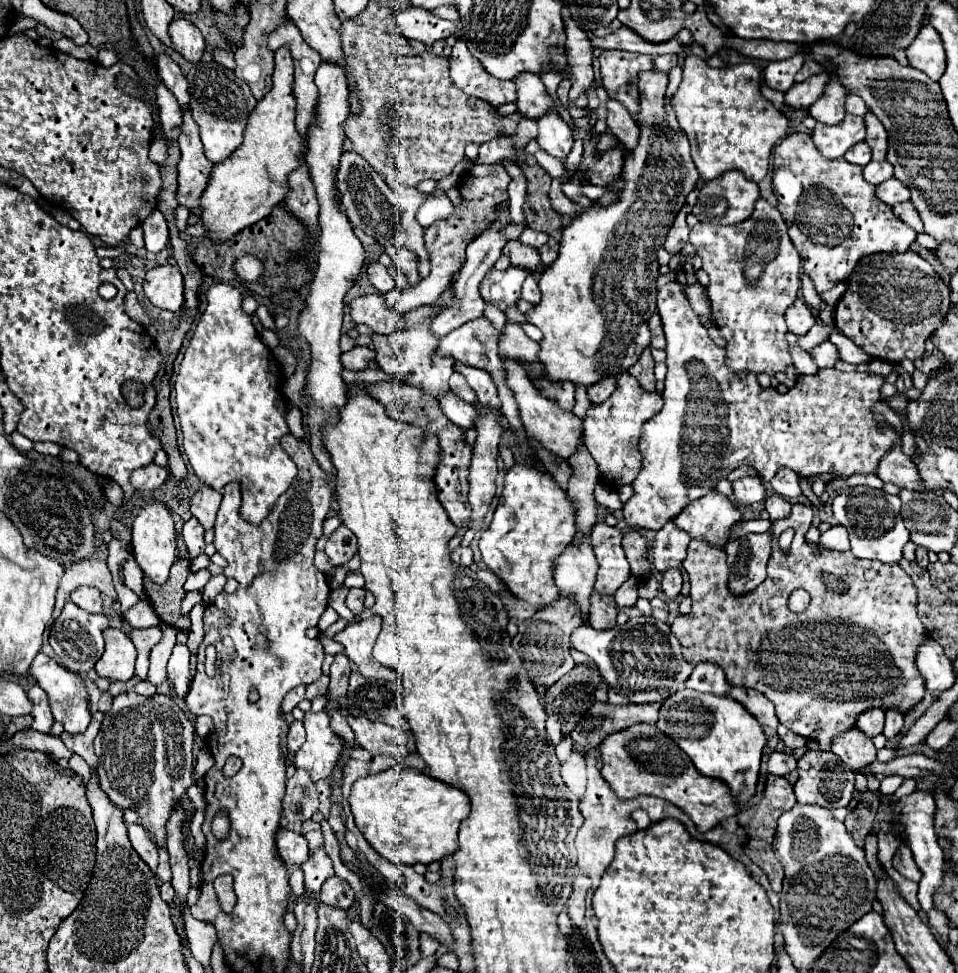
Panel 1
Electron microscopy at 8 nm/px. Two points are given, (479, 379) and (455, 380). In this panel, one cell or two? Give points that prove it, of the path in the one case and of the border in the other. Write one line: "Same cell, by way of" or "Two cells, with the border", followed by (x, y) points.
Two cells, with the border (455, 371), (463, 374), (463, 376), (467, 379), (467, 382), (475, 389), (477, 405)

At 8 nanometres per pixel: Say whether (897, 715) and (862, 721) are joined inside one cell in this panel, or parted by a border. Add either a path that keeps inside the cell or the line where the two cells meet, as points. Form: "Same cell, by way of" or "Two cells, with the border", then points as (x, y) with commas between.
Two cells, with the border (883, 733), (886, 711)

